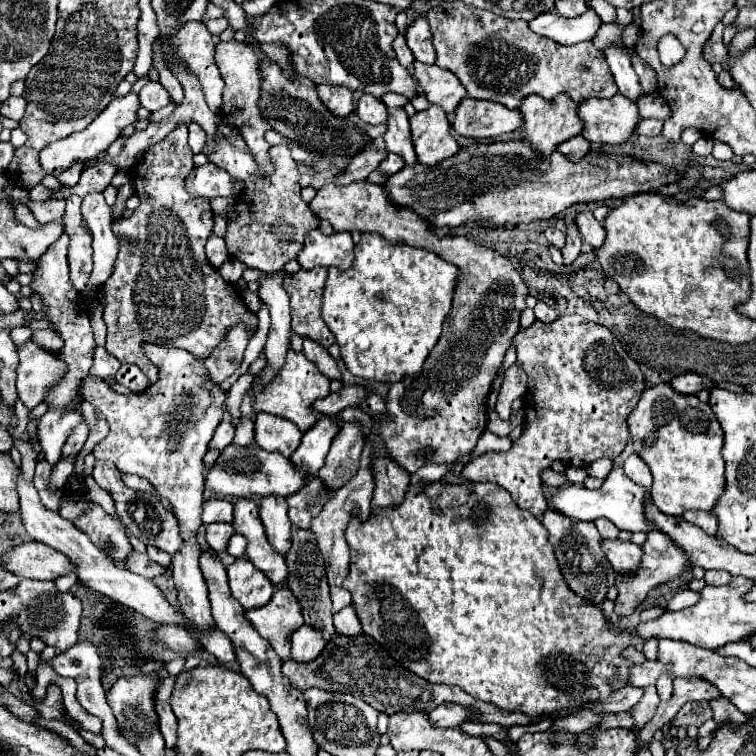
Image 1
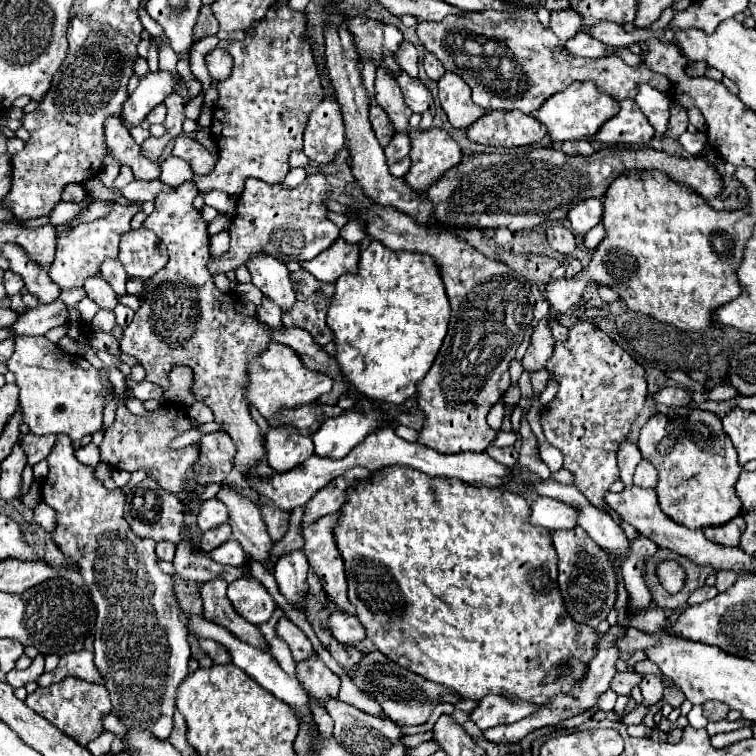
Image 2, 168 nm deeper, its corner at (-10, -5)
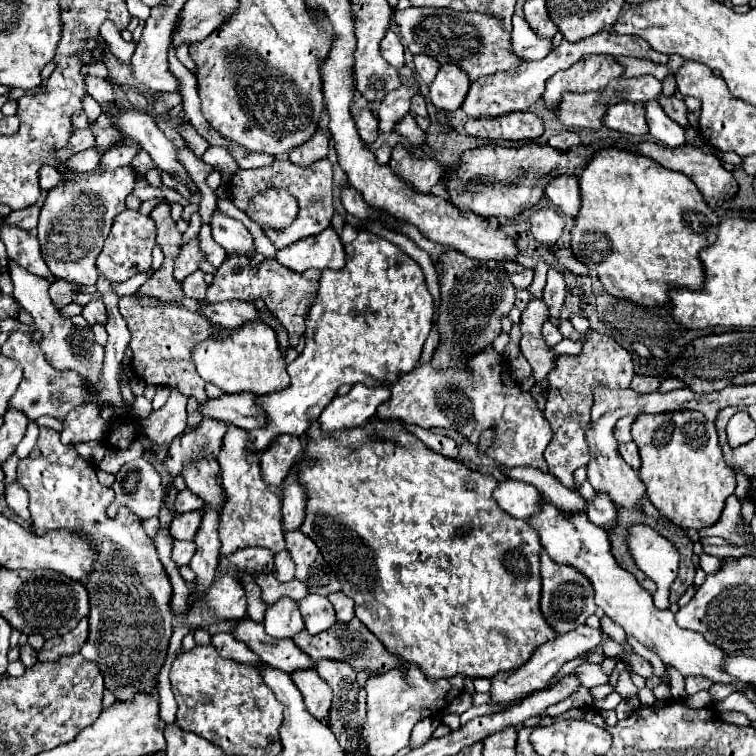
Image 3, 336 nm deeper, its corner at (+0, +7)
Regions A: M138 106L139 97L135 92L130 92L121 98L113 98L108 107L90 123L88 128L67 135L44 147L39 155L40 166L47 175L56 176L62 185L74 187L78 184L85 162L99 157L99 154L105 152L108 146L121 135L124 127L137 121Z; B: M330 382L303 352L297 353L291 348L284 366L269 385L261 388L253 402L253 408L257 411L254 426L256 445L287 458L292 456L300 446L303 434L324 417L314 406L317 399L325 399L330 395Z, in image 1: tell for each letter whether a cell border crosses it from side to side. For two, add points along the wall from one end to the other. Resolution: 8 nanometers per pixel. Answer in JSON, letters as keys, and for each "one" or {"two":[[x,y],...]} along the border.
{"A":{"two":[[84,162],[81,159],[76,160],[66,170],[63,170],[56,176]]},"B":{"two":[[257,412],[264,411],[277,414],[290,420],[302,434]]}}

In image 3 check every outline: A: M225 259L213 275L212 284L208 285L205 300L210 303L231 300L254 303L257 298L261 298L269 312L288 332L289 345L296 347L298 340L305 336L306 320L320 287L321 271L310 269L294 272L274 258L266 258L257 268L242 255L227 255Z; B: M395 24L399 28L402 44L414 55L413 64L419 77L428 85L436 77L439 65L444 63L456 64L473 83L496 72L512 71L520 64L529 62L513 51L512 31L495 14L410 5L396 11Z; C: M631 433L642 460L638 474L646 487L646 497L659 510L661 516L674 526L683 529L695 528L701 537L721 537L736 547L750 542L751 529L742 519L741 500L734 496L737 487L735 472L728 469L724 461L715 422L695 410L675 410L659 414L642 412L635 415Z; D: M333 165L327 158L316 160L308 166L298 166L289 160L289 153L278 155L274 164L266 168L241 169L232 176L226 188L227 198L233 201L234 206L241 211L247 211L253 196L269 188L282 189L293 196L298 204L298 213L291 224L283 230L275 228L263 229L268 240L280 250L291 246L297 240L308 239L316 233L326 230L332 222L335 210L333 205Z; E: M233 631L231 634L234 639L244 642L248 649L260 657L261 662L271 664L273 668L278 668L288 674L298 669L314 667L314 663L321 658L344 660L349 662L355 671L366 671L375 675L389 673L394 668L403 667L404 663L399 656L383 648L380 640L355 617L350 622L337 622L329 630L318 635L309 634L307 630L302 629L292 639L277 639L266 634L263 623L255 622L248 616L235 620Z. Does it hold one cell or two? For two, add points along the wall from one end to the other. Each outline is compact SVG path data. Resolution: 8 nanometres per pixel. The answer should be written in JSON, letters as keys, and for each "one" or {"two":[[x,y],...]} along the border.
{"A":"one","B":{"two":[[414,55],[416,53],[431,55],[439,64]]},"C":{"two":[[733,495],[725,501],[719,518],[699,531]]},"D":"one","E":{"two":[[292,639],[292,642],[313,663]]}}

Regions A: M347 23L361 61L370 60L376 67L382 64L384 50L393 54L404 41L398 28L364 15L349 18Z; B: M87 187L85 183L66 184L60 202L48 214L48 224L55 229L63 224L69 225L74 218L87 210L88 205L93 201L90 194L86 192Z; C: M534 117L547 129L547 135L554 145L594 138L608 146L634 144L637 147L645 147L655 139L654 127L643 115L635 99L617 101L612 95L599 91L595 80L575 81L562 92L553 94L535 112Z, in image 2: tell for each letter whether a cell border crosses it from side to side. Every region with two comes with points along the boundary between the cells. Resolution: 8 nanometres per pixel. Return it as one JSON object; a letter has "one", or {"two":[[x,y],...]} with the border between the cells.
{"A":"one","B":{"two":[[87,194],[80,202],[61,199]]},"C":{"two":[[619,101],[618,111],[597,130],[594,137]]}}

